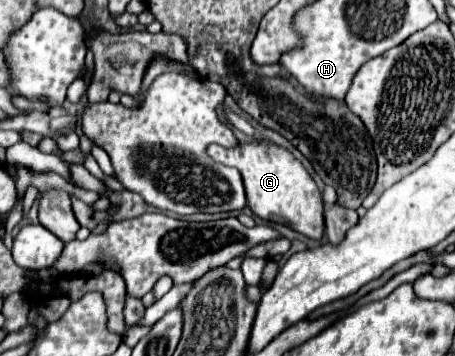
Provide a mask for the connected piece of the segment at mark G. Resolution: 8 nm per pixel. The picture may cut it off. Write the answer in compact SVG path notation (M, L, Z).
M248 142L248 144L238 144L234 148L211 144L208 154L216 162L240 170L248 196L248 206L258 218L266 222L278 222L290 226L292 230L312 240L320 240L324 236L322 194L316 182L312 180L312 176L308 174L308 170L302 166L302 162L296 160L286 148L266 142Z

